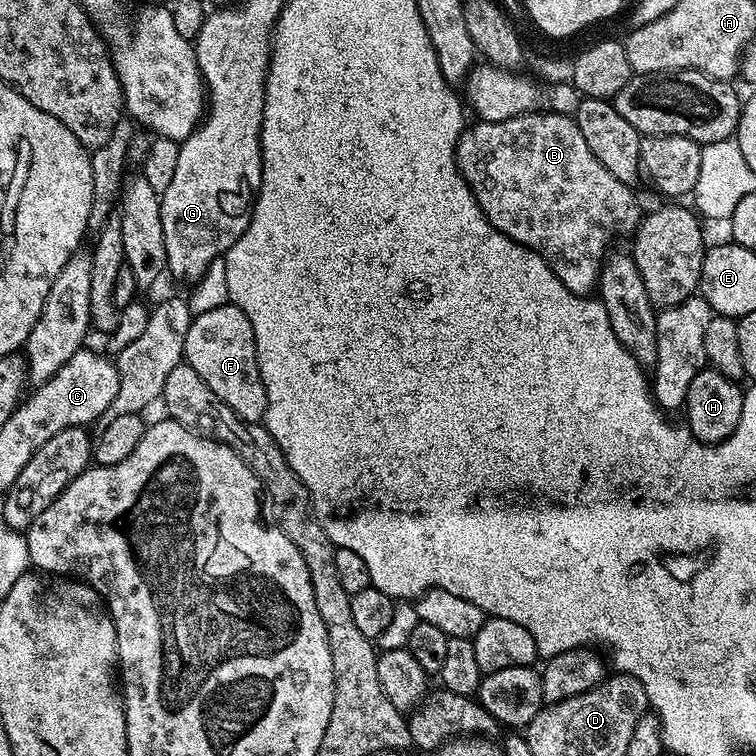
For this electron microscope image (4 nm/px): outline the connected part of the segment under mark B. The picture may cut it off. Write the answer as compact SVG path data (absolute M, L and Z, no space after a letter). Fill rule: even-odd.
M537 110L529 112L527 116L515 116L502 122L486 120L476 122L473 128L472 125L465 127L459 142L456 143L456 165L464 176L465 182L470 186L478 206L486 214L489 222L514 242L518 242L522 246L526 246L538 253L550 266L550 270L554 270L554 274L558 274L558 278L562 282L562 286L566 286L566 290L570 290L579 296L587 296L597 287L600 270L604 267L606 259L604 247L607 246L608 239L612 236L612 231L628 232L628 234L635 233L642 219L642 211L640 212L640 204L636 201L635 194L632 193L635 191L629 185L618 182L618 178L614 178L614 174L610 174L610 170L606 170L606 166L602 166L602 162L598 162L598 158L594 158L594 154L590 154L590 146L586 146L586 138L582 138L582 130L578 130L576 121L572 116L563 116L551 110L545 111L545 116L542 113L543 111Z

